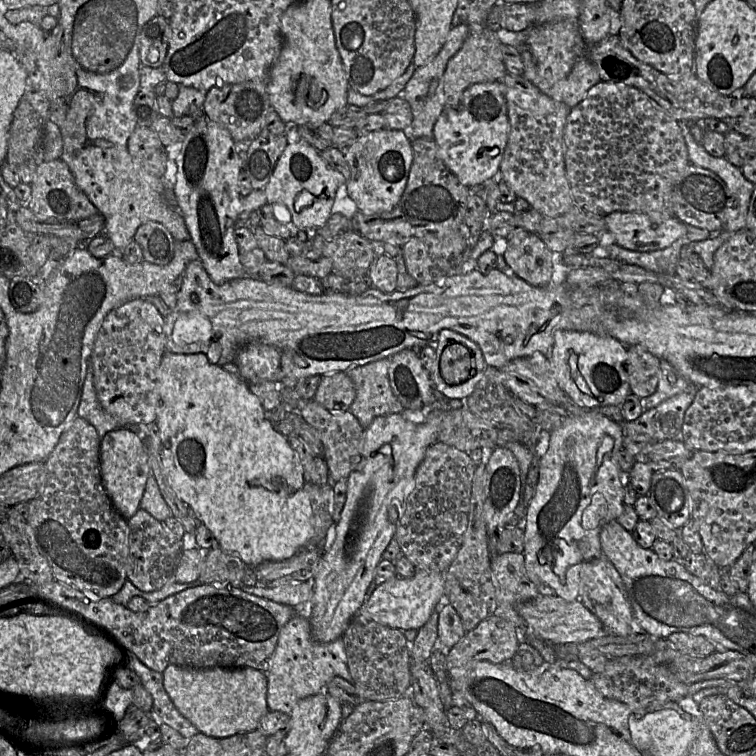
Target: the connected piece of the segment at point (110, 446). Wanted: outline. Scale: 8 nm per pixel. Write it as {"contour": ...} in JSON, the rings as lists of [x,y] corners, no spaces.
{"contour":[[[117,428],[100,441],[100,476],[115,510],[126,520],[139,509],[148,477],[151,474],[148,455],[140,437],[129,428]]]}

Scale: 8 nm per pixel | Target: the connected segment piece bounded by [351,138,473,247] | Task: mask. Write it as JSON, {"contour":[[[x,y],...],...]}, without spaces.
{"contour":[[[433,138],[412,139],[412,148],[413,162],[407,185],[394,209],[389,212],[373,215],[357,212],[351,218],[352,230],[374,244],[390,243],[402,247],[413,237],[448,236],[450,232],[457,232],[464,223],[467,199],[473,193],[473,190],[462,184],[456,175],[446,167]]]}

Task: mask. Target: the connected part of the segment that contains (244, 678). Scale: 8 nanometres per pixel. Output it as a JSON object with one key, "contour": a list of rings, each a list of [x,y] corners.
{"contour":[[[169,665],[162,673],[163,686],[177,710],[198,732],[214,738],[227,738],[258,729],[260,719],[269,711],[266,701],[267,675],[250,667],[194,668]]]}

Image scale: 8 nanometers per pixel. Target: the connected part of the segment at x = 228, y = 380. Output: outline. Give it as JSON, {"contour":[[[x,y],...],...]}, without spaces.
{"contour":[[[165,351],[162,356],[160,365],[156,371],[156,424],[159,430],[159,436],[161,440],[162,446],[162,463],[165,470],[165,476],[167,477],[169,485],[172,487],[177,496],[185,502],[187,505],[191,507],[193,512],[196,514],[198,520],[202,522],[213,534],[217,542],[219,543],[220,548],[226,552],[227,554],[240,558],[246,565],[249,567],[254,567],[265,561],[279,561],[289,559],[298,553],[302,548],[305,548],[307,544],[309,544],[314,535],[313,529],[313,516],[310,505],[310,499],[308,493],[305,491],[305,480],[303,477],[303,469],[299,458],[295,451],[291,448],[287,437],[278,432],[271,421],[269,421],[264,412],[264,408],[260,399],[254,395],[248,387],[248,383],[244,381],[239,375],[229,373],[223,370],[222,366],[211,363],[205,354],[176,354],[169,351]]]}

